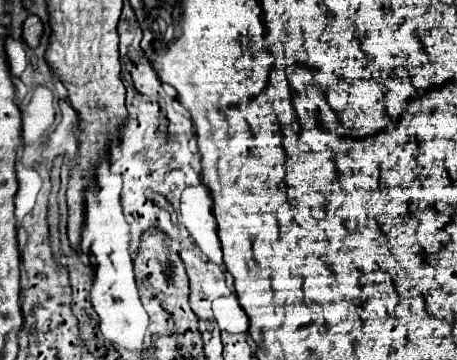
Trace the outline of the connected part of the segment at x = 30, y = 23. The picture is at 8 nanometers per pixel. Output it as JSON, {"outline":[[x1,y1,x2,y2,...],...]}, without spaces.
{"outline":[[29,16,23,24,23,40,29,44,29,46,39,46,41,42,41,36,43,36,43,24,37,16]]}

